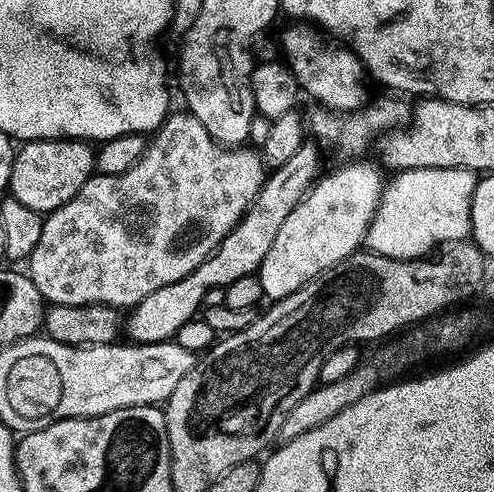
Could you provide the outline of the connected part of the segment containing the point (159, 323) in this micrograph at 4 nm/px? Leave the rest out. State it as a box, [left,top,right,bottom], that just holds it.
[125,142,324,344]

